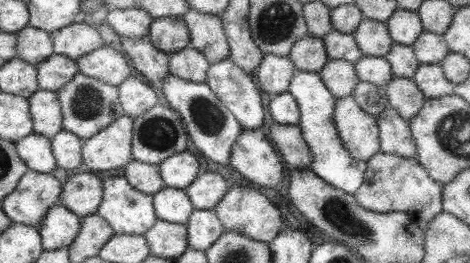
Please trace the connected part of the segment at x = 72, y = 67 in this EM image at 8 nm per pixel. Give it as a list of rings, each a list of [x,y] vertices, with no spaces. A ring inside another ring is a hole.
[[[56,53],[39,63],[37,68],[40,88],[52,92],[57,92],[70,83],[79,72],[79,64],[75,58]]]

